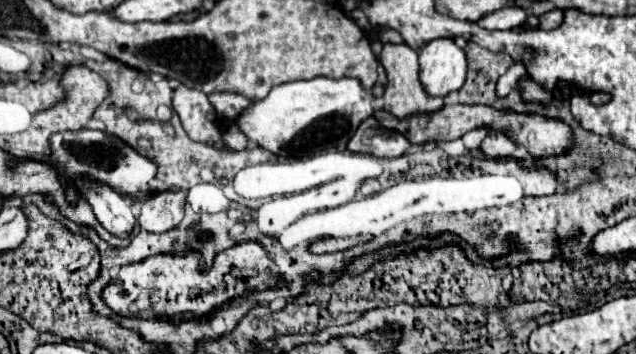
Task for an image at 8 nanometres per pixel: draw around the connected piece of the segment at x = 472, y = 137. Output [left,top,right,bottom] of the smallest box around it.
[463,126,489,148]

